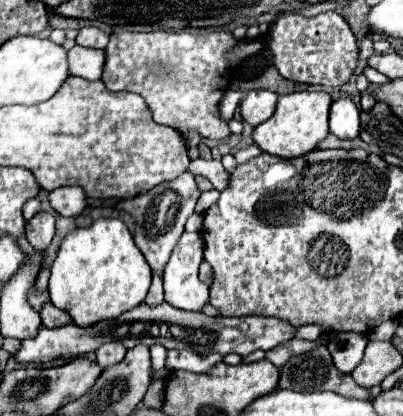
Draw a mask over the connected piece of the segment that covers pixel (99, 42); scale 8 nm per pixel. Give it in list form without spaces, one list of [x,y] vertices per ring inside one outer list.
[[[90,26],[90,28],[78,30],[76,44],[78,44],[78,46],[86,46],[86,48],[106,48],[108,38],[110,38],[110,36],[108,36],[106,32],[102,32],[102,30],[96,28],[96,26]]]

